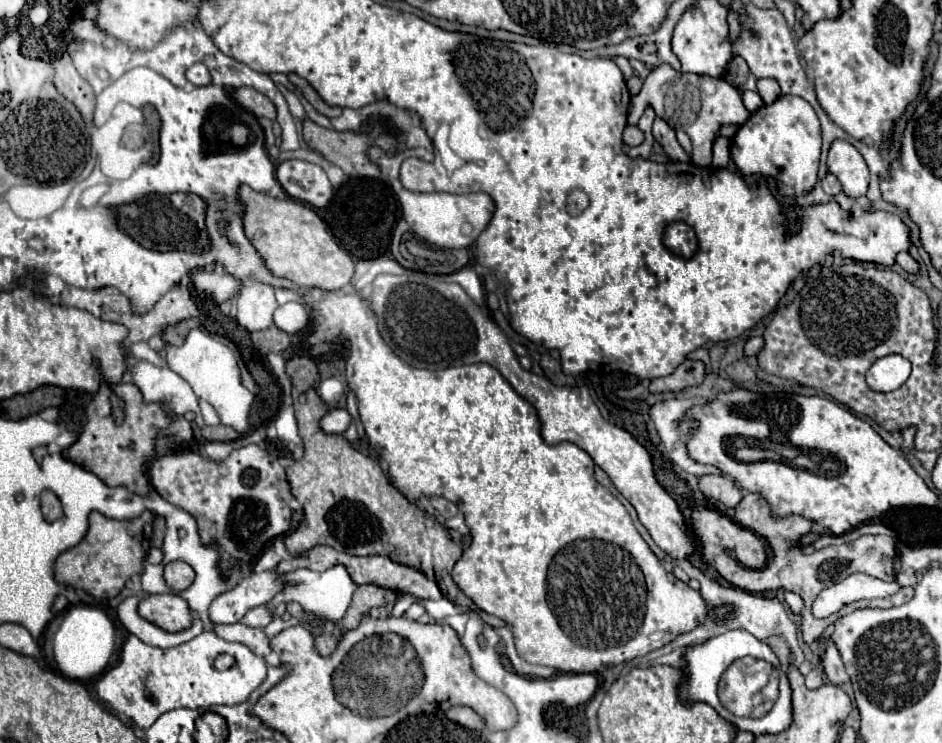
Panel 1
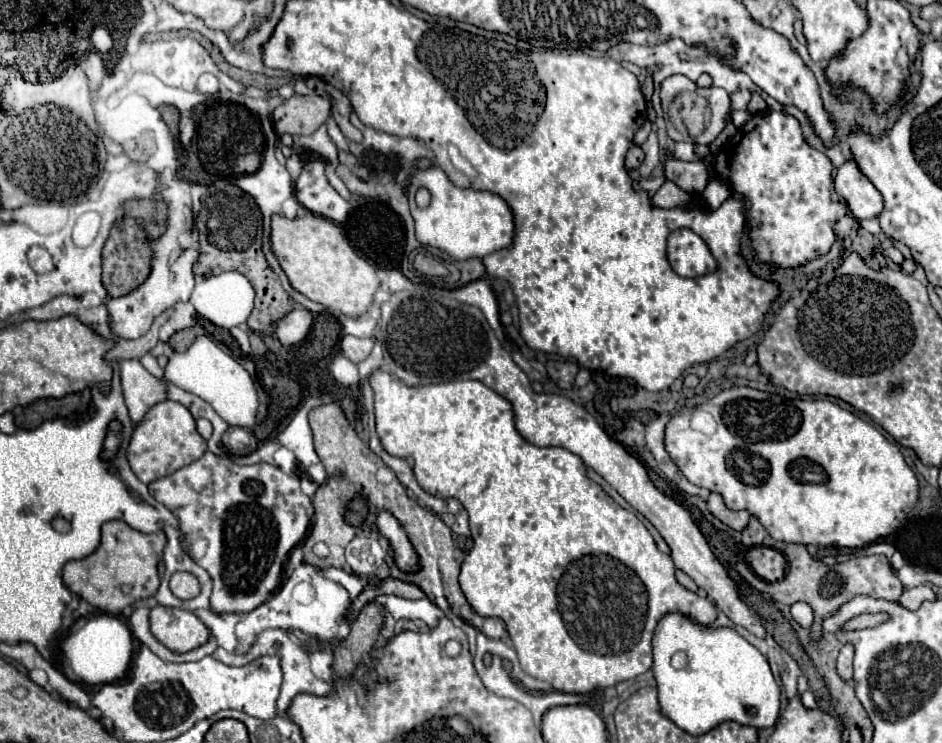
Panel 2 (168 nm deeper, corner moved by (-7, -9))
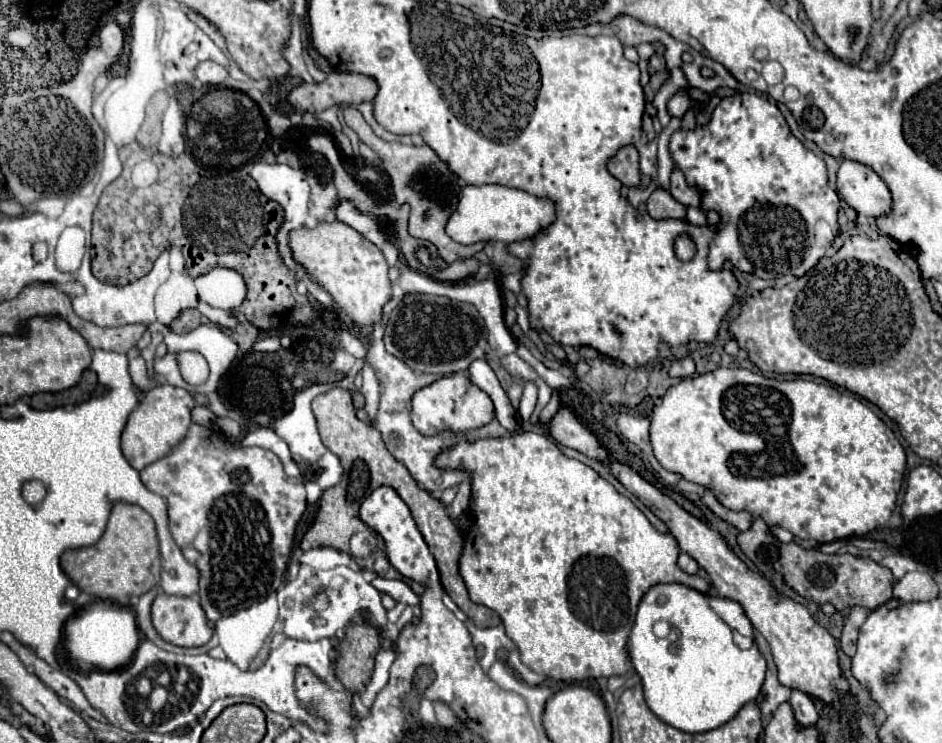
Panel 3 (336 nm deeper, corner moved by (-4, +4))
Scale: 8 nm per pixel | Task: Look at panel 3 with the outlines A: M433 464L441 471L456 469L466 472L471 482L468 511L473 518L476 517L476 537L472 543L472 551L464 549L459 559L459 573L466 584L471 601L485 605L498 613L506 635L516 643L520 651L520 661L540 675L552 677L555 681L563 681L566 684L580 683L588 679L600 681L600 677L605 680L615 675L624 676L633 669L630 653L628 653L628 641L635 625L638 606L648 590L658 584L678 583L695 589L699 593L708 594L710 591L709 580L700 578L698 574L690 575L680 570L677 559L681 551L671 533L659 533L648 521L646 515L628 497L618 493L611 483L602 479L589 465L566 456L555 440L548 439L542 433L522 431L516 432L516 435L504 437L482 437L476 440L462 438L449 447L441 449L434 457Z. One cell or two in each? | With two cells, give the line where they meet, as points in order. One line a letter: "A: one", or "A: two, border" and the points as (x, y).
A: one

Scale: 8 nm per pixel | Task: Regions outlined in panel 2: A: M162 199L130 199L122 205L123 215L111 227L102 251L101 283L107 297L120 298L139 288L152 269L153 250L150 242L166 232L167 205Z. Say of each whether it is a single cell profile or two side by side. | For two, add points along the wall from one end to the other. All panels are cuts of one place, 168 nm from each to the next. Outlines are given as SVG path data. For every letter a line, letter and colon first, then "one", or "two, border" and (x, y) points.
A: one

